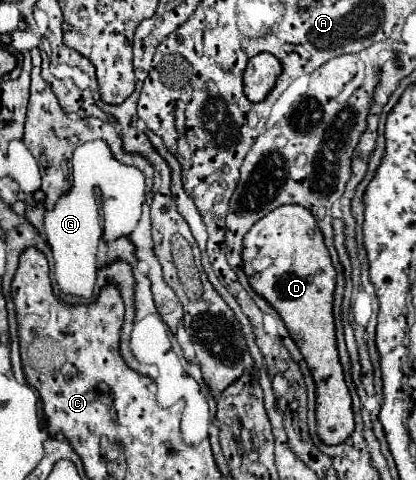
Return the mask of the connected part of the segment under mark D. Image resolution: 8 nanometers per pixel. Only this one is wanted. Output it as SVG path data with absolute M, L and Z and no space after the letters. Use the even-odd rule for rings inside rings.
M283 205L259 219L243 239L243 271L251 287L281 315L313 373L317 385L317 435L327 445L343 443L353 433L355 419L335 339L335 267L313 213L301 205ZM257 257L269 257L271 265L255 271L253 259Z

